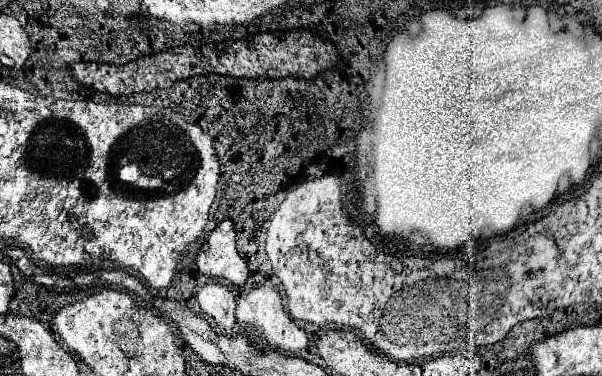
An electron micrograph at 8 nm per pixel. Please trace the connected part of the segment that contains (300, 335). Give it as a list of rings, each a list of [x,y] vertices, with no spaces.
[[[263,283],[255,289],[249,289],[245,293],[239,293],[237,297],[237,321],[239,325],[249,333],[261,333],[259,335],[253,335],[255,343],[261,345],[261,347],[271,347],[271,349],[285,349],[285,351],[299,351],[299,349],[305,349],[311,339],[307,337],[307,333],[303,329],[299,329],[285,313],[283,309],[283,301],[281,301],[281,295],[277,291],[277,287],[273,287],[271,283]]]

